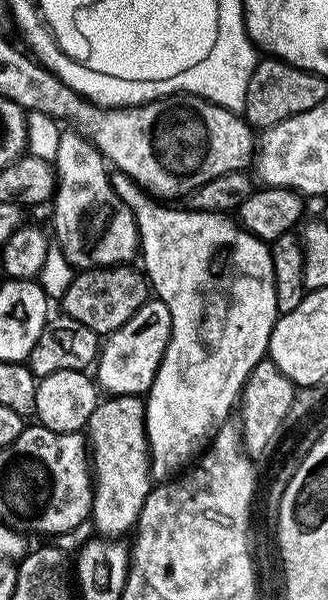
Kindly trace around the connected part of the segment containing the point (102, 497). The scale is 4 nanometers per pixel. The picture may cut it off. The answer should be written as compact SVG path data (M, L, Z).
M116 394L104 397L93 408L85 427L93 471L91 517L100 535L115 540L132 529L151 491L151 457L147 451L144 399L138 394Z

